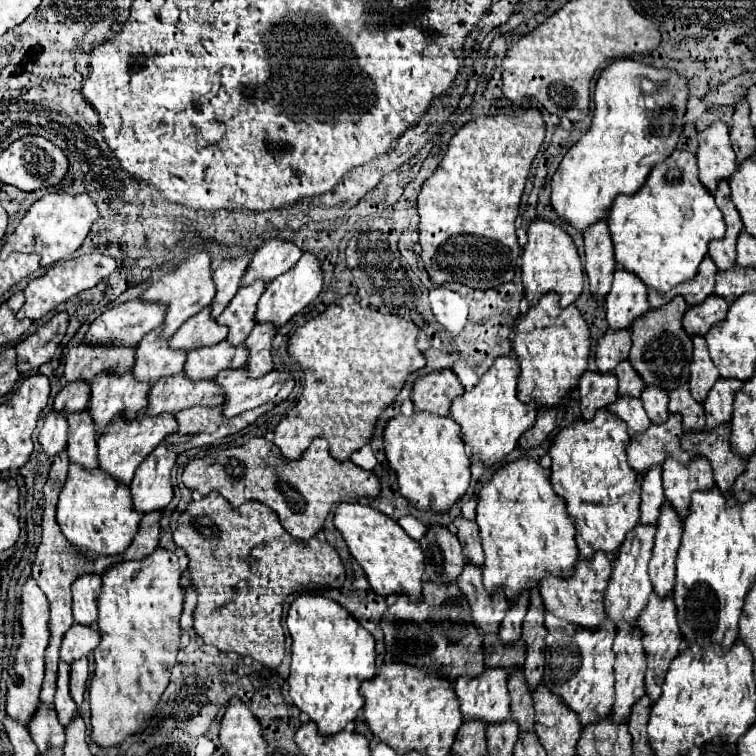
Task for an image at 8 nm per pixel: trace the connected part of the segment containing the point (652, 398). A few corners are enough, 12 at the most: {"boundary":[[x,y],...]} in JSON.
{"boundary":[[645,389],[643,407],[651,423],[667,421],[669,397],[661,389]]}

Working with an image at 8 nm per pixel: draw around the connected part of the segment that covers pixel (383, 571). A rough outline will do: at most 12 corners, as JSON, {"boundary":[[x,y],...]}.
{"boundary":[[341,503],[335,527],[375,595],[421,599],[425,555],[397,521]]}

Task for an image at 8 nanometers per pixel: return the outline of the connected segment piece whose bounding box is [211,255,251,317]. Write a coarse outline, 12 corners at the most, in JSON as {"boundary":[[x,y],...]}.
{"boundary":[[251,255],[223,259],[213,273],[213,317],[241,287]]}

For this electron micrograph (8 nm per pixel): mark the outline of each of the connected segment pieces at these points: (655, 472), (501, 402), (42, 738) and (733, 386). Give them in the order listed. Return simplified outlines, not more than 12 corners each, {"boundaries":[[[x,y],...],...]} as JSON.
{"boundaries":[[[661,467],[641,481],[641,523],[655,527],[665,495]],[[499,357],[453,401],[461,441],[487,465],[535,423],[519,363]],[[39,701],[29,731],[39,751],[63,747],[55,707]],[[719,379],[703,403],[705,429],[731,421],[743,383]]]}

